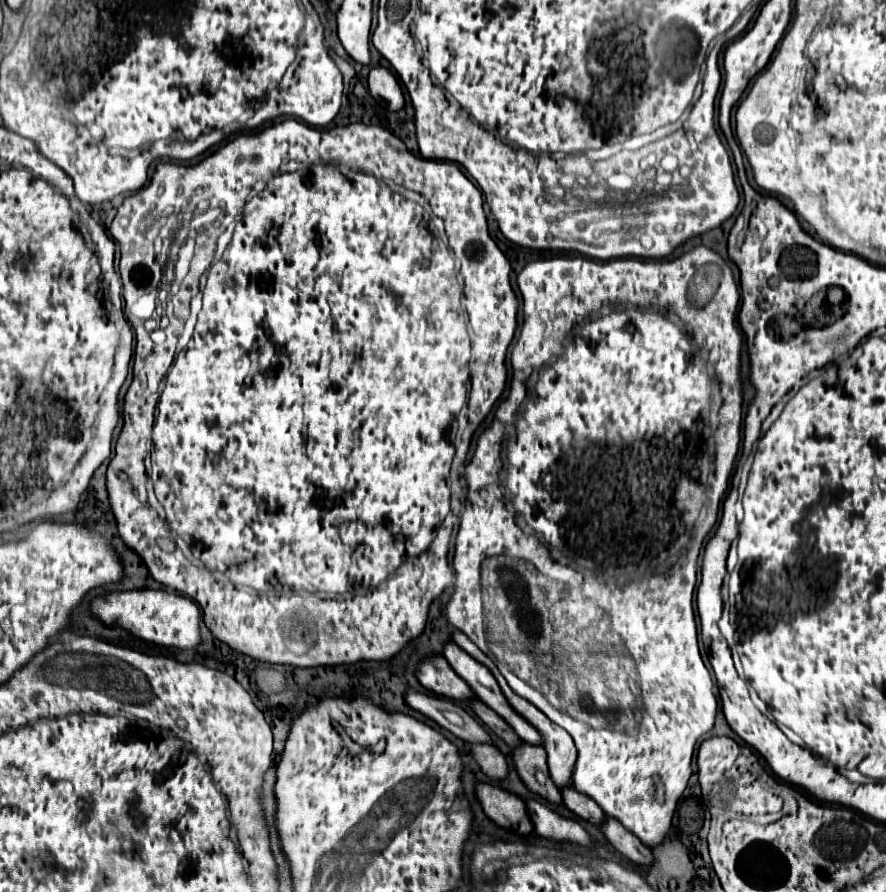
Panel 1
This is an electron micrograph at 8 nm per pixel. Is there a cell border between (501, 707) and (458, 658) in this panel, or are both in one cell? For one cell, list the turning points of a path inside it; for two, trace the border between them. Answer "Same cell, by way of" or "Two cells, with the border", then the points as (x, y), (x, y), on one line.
Same cell, by way of (483, 692)

